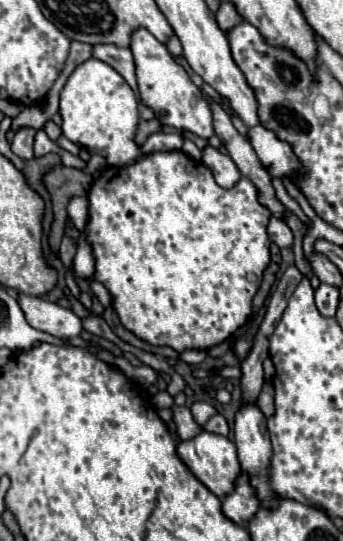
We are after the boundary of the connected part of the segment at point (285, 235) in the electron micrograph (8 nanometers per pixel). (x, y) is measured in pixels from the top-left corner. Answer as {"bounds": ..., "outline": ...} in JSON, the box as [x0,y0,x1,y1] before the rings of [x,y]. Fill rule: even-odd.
{"bounds":[267,216,293,248],"outline":[[[273,216],[271,222],[269,222],[267,232],[269,232],[269,238],[271,238],[279,248],[291,248],[291,246],[293,246],[293,232],[291,232],[291,228],[289,228],[283,220],[277,220],[277,218]]]}

